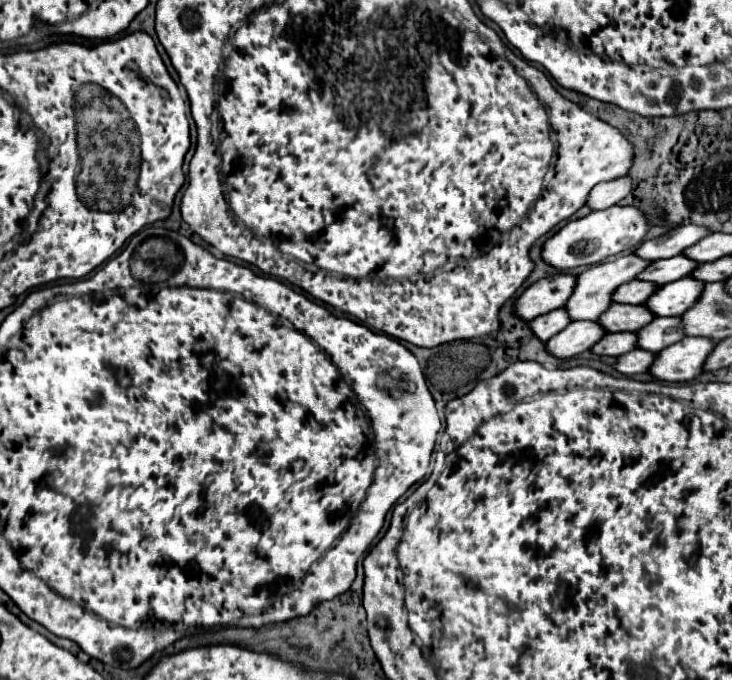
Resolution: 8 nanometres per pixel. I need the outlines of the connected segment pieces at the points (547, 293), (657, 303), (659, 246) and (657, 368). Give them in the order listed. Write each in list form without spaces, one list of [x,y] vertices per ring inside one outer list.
[[[553,274],[531,284],[513,304],[513,314],[521,316],[521,320],[529,322],[541,314],[563,308],[565,300],[571,296],[575,288],[575,276],[569,274]]]
[[[685,276],[685,280],[659,286],[645,300],[645,306],[649,308],[649,312],[653,312],[653,316],[681,316],[681,312],[685,312],[697,302],[703,286],[703,282]]]
[[[693,224],[675,226],[667,234],[659,236],[655,240],[643,242],[639,248],[633,250],[633,254],[641,256],[643,260],[649,260],[649,262],[655,262],[661,258],[673,258],[673,256],[681,254],[685,248],[689,248],[695,242],[699,242],[701,238],[705,238],[707,234],[709,234],[709,230],[703,226],[693,226]]]
[[[681,338],[655,356],[649,374],[661,382],[689,382],[703,372],[703,362],[711,350],[713,340],[709,338]]]

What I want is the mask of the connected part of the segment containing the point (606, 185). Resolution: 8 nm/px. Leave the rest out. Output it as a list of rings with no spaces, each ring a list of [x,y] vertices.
[[[627,176],[611,182],[601,182],[593,188],[593,192],[589,192],[589,200],[585,202],[585,206],[589,206],[593,212],[605,210],[609,206],[615,206],[629,192],[631,192],[631,180]]]

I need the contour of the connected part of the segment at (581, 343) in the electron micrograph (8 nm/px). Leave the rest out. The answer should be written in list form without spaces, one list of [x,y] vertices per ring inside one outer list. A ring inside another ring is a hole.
[[[571,322],[567,328],[563,328],[559,334],[555,334],[551,340],[545,342],[545,348],[549,348],[549,354],[555,358],[573,358],[585,350],[589,350],[599,338],[603,336],[603,328],[597,322]]]

